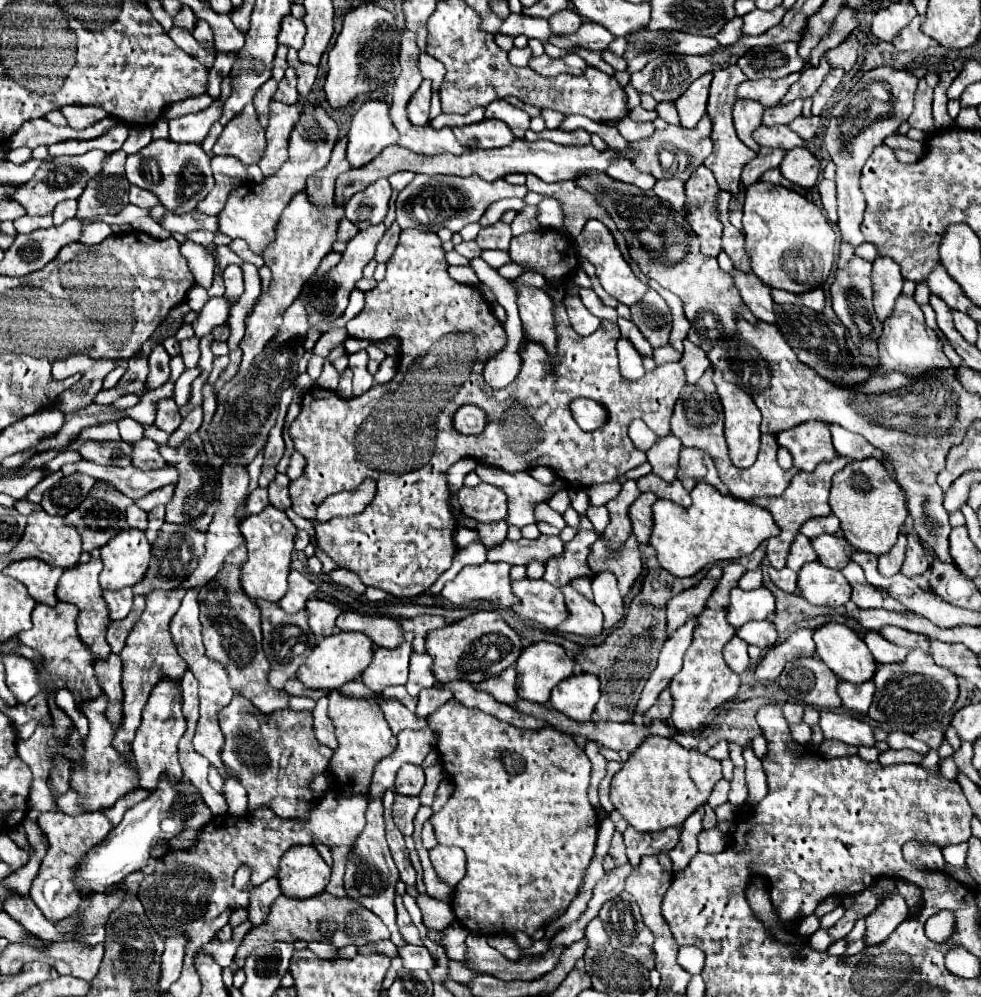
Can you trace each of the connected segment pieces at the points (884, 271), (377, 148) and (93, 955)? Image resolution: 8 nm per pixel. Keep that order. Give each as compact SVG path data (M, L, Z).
M879 256L873 261L871 281L873 281L873 291L875 291L873 305L875 305L877 319L885 321L891 315L891 309L895 307L895 301L903 287L899 265L891 257Z
M367 101L351 119L347 159L351 167L363 167L397 139L399 133L391 125L389 105L385 101Z
M69 941L69 943L51 943L51 949L47 949L49 961L59 975L73 975L77 979L93 981L99 963L103 959L103 945L83 945L79 941Z

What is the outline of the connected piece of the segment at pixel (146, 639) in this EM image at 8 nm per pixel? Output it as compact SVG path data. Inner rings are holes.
M173 589L173 591L151 591L145 595L147 607L135 627L131 629L123 651L119 653L121 663L123 663L123 677L121 677L121 687L123 687L123 721L117 727L117 733L113 737L113 747L127 759L133 759L131 753L131 741L135 737L135 731L141 723L141 711L149 699L151 689L159 683L159 679L171 677L171 679L181 679L185 675L185 661L179 657L175 645L171 645L171 635L169 635L169 621L175 615L175 611L181 605L185 591L183 589Z

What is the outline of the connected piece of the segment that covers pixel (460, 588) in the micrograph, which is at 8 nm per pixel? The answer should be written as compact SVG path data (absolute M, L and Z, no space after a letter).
M489 561L479 567L463 567L453 581L445 583L441 595L455 605L469 601L489 601L501 609L509 609L519 603L511 589L509 571L511 565Z

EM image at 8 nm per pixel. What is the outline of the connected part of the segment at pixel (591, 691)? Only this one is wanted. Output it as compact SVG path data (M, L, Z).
M589 673L571 675L565 681L559 681L551 691L551 707L569 719L585 723L591 719L591 713L599 701L599 679Z

